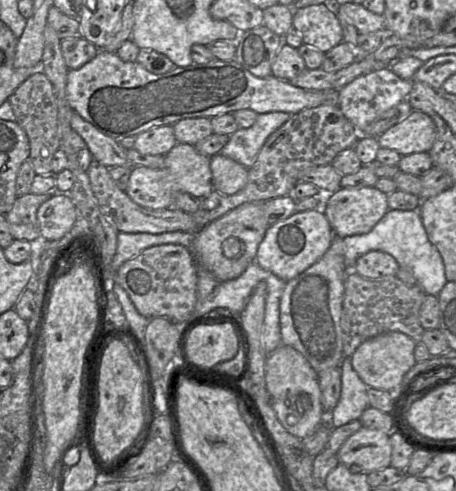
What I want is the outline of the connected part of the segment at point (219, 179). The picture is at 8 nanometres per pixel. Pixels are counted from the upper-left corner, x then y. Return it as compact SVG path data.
M220 153L210 157L210 169L213 188L223 195L233 195L247 183L248 169Z

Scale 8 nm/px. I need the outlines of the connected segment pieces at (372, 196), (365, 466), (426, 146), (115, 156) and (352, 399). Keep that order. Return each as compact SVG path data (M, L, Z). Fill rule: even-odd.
M375 187L339 188L324 194L322 211L328 219L334 235L341 238L368 233L389 210L388 195Z
M366 427L349 436L339 449L339 463L356 464L364 473L381 470L391 466L391 432Z
M412 111L403 121L377 137L380 147L395 150L401 156L420 152L429 153L435 138L434 121L421 111Z
M77 112L72 114L70 125L83 138L93 158L106 167L126 166L133 168L127 158L127 150L117 140L105 135L84 120Z
M350 357L341 363L341 394L330 414L325 414L325 422L332 428L359 420L363 411L369 407L367 385L353 369Z

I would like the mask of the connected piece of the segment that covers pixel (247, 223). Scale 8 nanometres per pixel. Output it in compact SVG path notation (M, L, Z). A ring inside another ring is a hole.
M264 202L245 203L210 222L194 233L192 253L197 263L220 281L239 277L255 262L257 249L269 227L264 213Z

